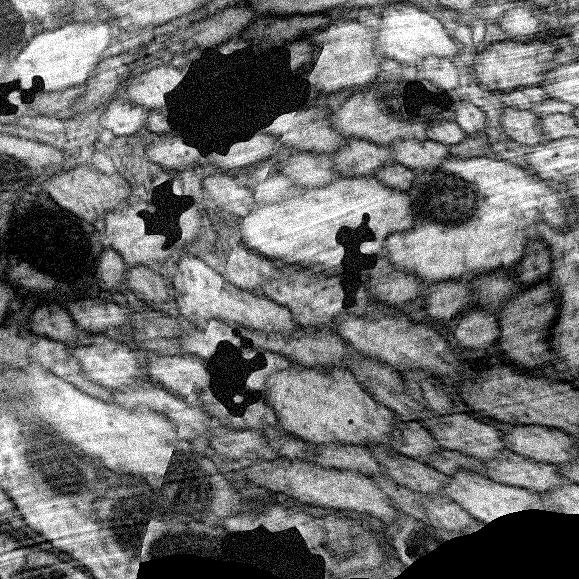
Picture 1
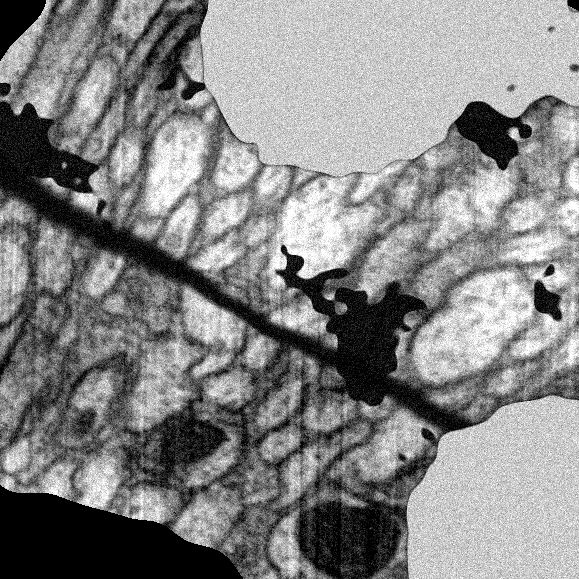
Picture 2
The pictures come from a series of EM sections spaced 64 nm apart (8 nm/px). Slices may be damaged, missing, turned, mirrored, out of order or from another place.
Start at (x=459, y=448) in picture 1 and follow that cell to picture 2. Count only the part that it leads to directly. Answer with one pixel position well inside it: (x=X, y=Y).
(x=575, y=215)

